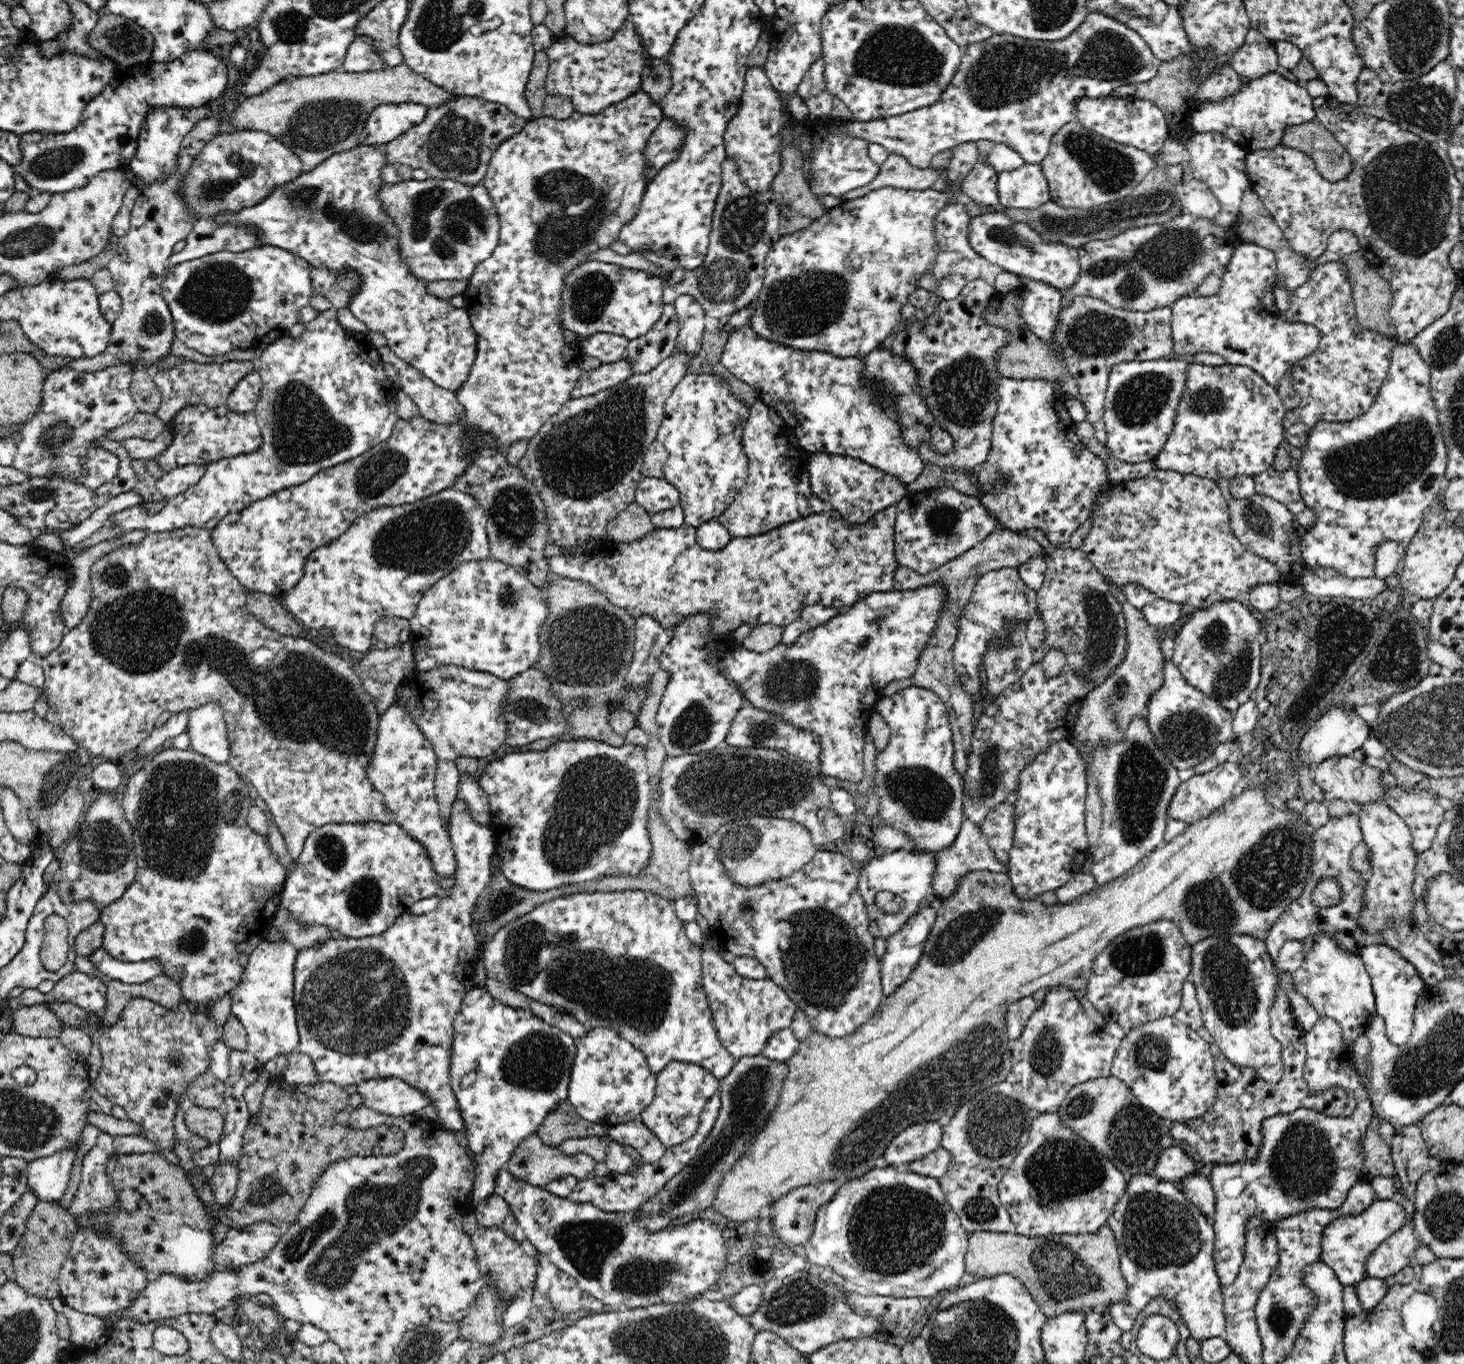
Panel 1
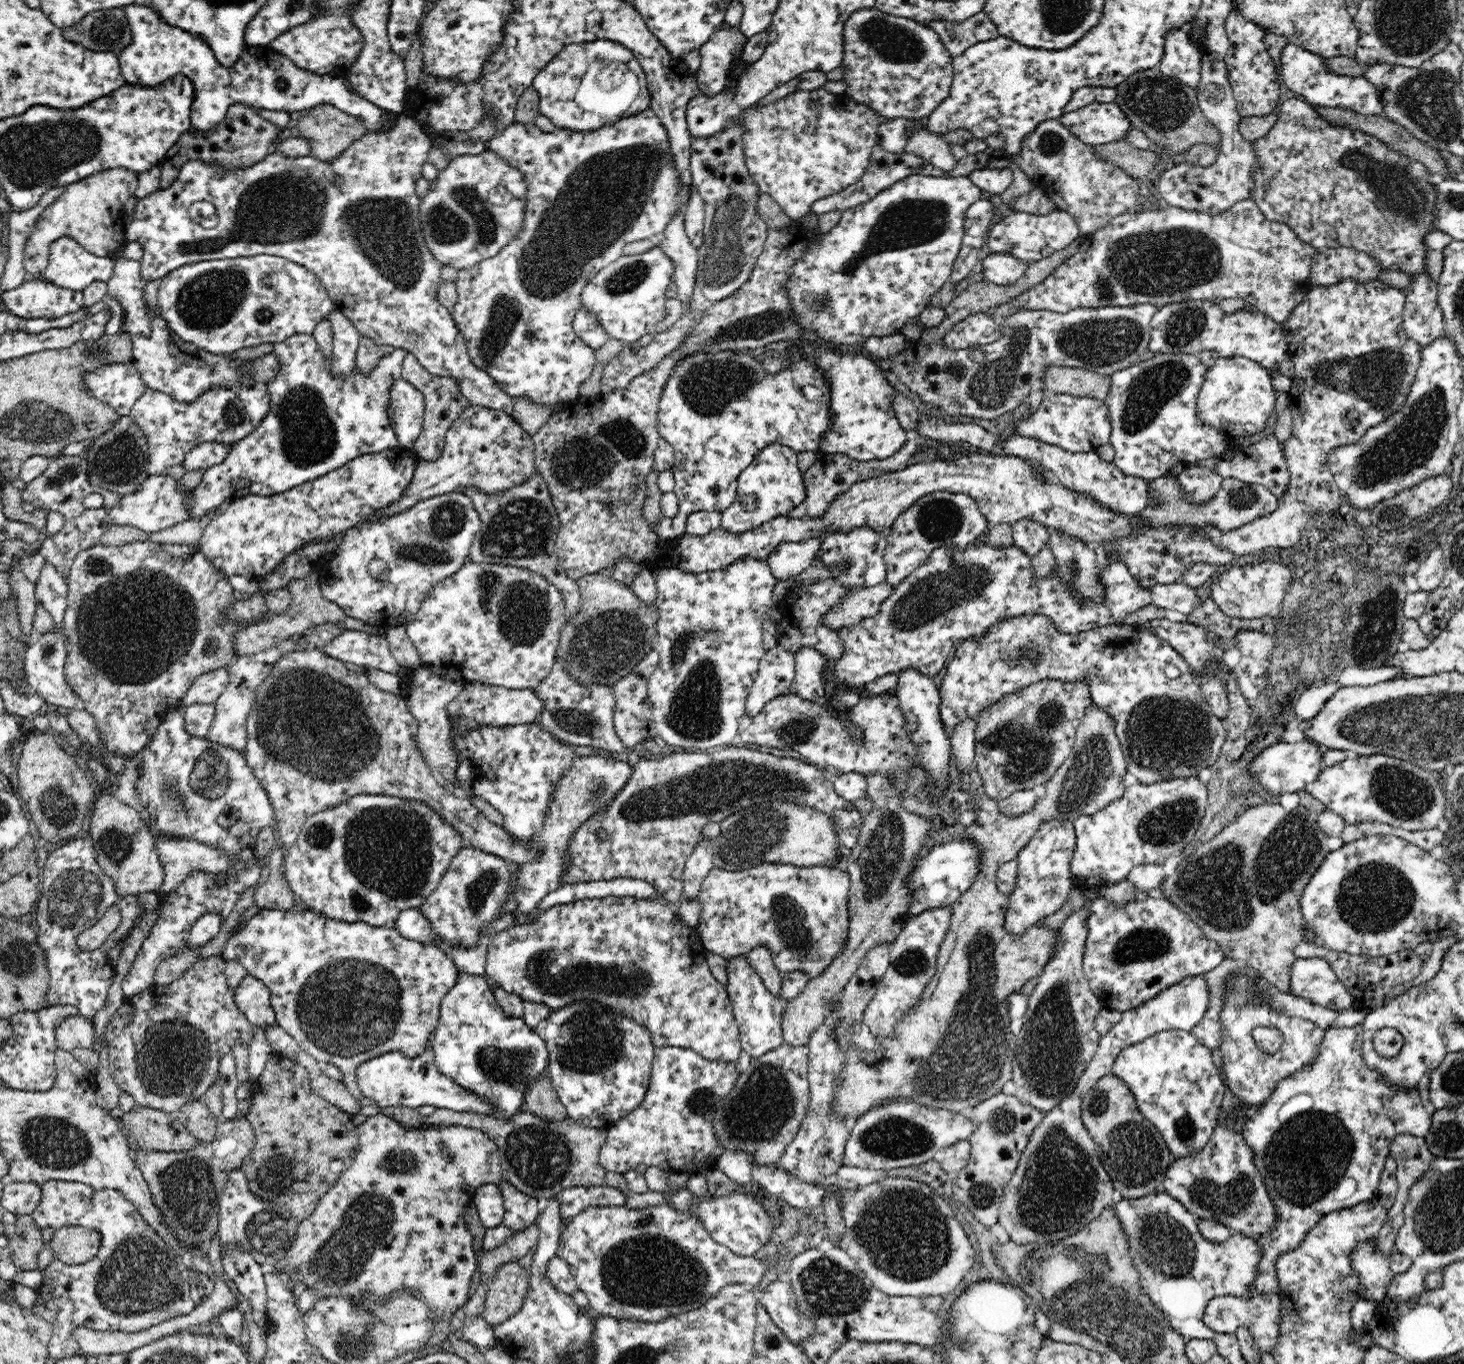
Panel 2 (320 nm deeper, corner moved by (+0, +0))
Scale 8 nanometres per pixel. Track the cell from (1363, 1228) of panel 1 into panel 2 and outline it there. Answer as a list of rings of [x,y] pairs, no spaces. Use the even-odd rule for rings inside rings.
[[[1375,1240],[1364,1241],[1352,1254],[1352,1268],[1356,1269],[1360,1278],[1360,1294],[1370,1301],[1380,1302],[1385,1298],[1388,1286],[1395,1274],[1390,1270],[1389,1258],[1376,1251]]]

